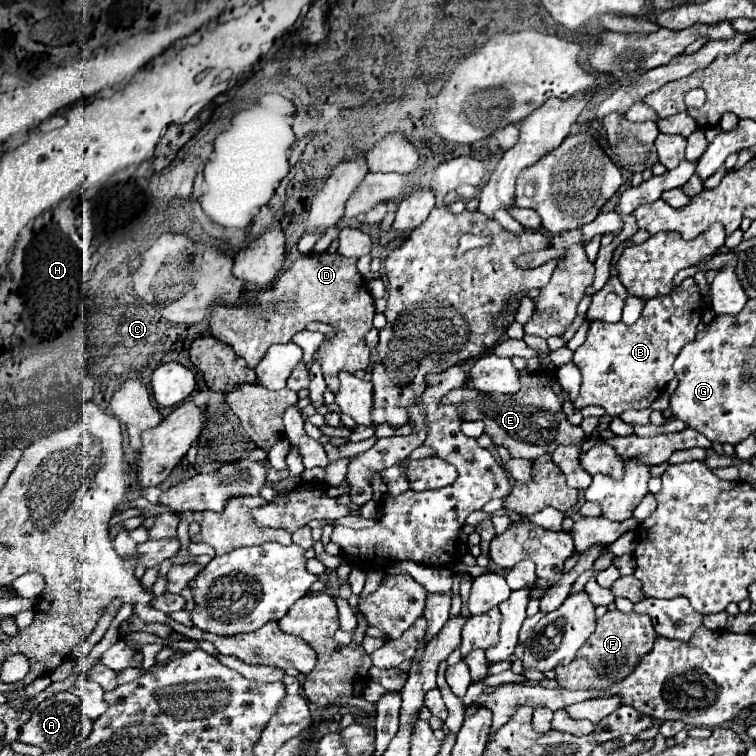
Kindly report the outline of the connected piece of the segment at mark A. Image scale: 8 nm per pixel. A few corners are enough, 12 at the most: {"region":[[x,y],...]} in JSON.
{"region":[[73,692],[43,700],[19,740],[45,752],[85,740],[93,722]]}

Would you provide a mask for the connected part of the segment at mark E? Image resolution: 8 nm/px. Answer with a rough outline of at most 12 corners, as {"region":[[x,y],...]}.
{"region":[[525,374],[513,396],[461,388],[445,402],[513,458],[535,460],[587,440],[551,390],[555,378]]}

